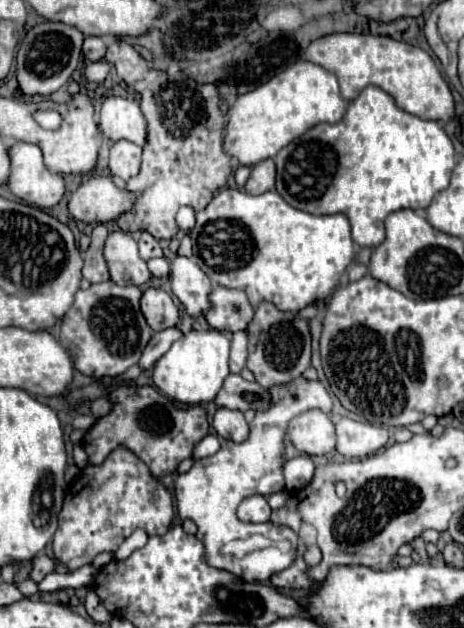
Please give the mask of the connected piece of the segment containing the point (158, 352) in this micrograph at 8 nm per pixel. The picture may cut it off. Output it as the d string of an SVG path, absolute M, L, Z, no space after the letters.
M167 328L161 332L155 332L153 338L149 340L147 348L143 350L141 358L139 358L139 368L141 370L151 370L155 366L155 362L169 350L169 346L181 338L181 332L177 328Z

